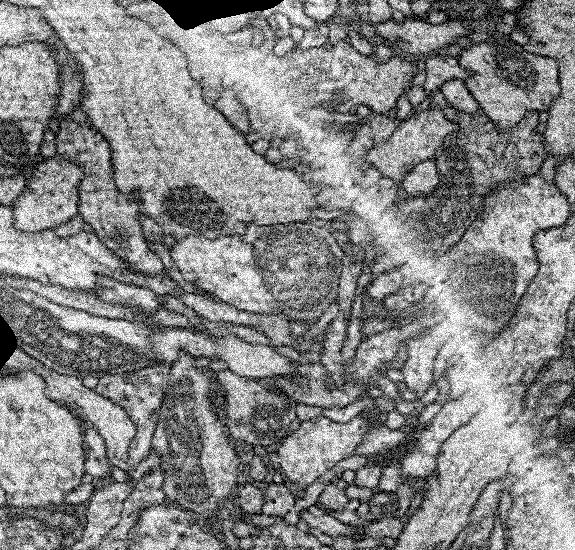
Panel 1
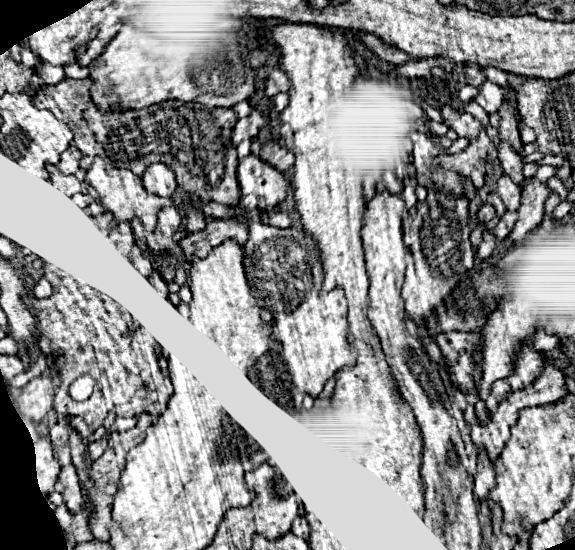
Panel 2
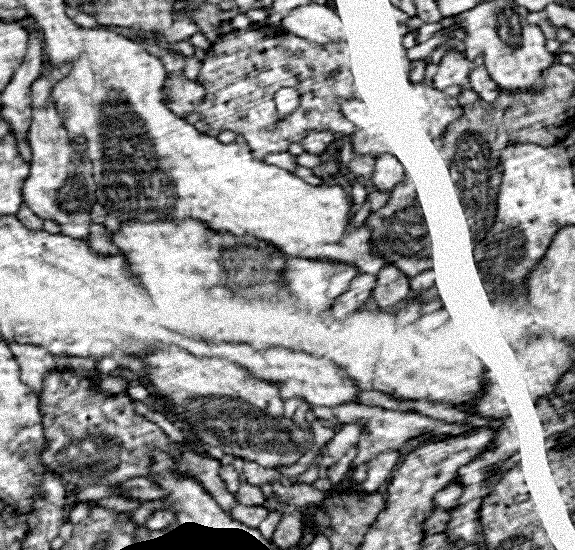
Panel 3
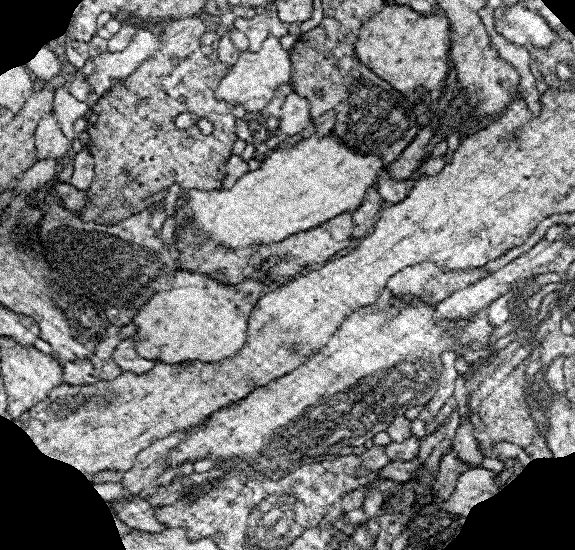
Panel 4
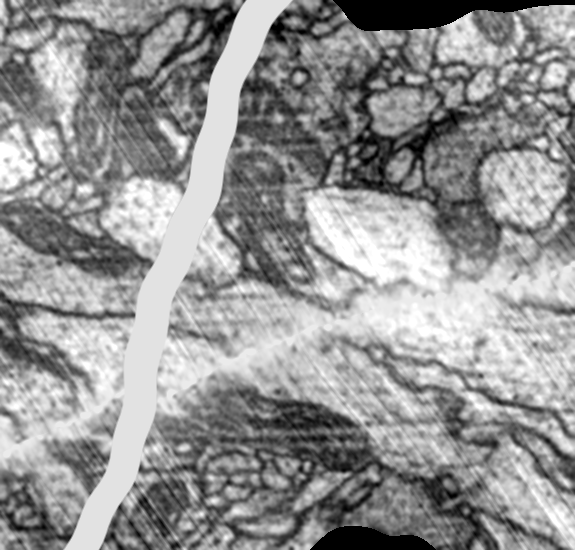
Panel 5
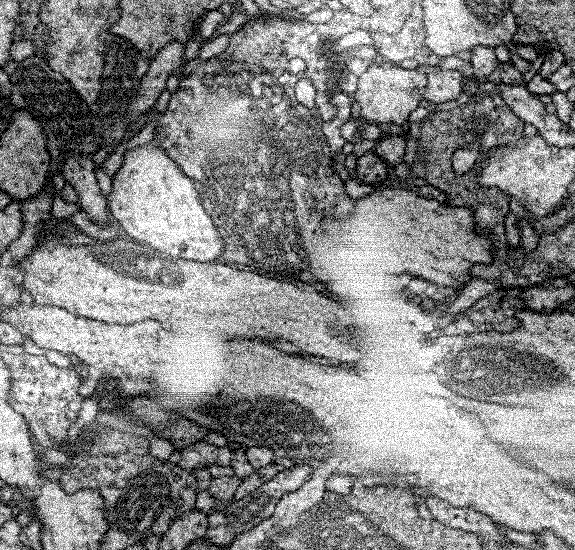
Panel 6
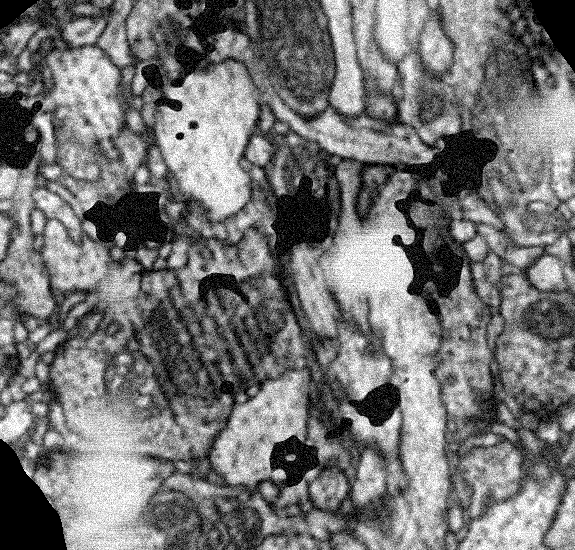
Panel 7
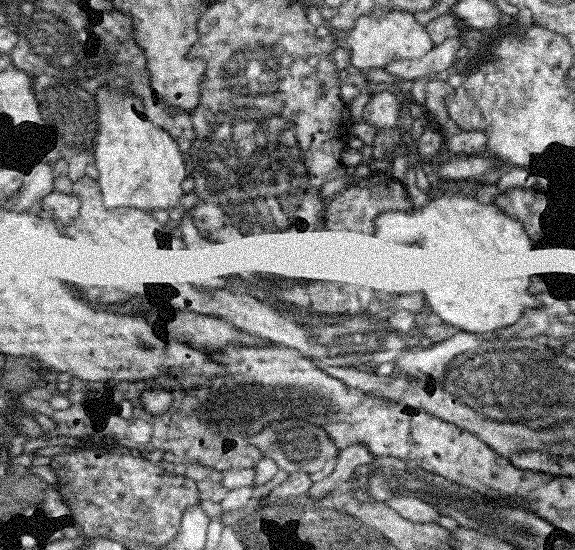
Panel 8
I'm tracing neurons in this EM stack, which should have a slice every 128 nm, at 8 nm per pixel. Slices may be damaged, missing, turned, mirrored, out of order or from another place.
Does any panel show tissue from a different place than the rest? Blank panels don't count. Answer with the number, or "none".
none

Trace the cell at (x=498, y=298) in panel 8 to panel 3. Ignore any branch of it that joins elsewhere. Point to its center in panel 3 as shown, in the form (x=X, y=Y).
(x=150, y=167)

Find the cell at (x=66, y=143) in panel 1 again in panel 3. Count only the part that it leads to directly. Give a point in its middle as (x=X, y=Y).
(x=56, y=191)

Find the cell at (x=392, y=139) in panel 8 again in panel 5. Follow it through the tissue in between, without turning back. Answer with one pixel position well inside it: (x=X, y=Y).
(x=371, y=170)

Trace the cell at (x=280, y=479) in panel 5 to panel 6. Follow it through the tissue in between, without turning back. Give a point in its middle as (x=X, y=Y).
(x=242, y=468)

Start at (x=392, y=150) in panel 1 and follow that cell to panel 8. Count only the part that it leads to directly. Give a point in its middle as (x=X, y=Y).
(x=375, y=41)

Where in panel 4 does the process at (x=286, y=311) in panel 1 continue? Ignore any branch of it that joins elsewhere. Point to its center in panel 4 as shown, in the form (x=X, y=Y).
(x=197, y=319)

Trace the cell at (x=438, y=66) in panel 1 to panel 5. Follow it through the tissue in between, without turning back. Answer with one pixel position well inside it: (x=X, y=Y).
(x=453, y=92)

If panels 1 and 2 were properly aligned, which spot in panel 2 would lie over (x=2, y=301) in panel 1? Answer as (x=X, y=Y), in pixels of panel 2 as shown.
(x=441, y=510)

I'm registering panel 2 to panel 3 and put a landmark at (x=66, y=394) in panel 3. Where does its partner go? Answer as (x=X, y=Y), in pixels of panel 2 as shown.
(x=491, y=415)

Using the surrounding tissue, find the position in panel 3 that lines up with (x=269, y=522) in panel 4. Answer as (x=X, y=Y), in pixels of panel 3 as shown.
(x=87, y=452)

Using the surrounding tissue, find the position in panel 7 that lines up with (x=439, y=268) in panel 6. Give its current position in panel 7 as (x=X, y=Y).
(x=222, y=138)

